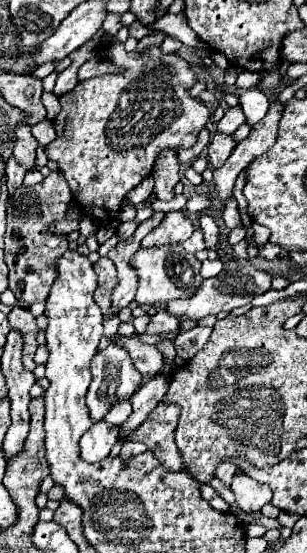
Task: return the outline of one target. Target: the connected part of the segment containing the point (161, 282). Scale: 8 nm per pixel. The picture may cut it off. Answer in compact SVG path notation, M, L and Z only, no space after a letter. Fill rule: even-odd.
M162 245L162 247L150 247L150 249L138 249L132 257L132 267L138 275L138 293L136 301L140 305L156 303L160 309L166 309L168 301L178 297L190 297L196 293L196 289L202 283L200 275L200 261L186 253L182 245Z

